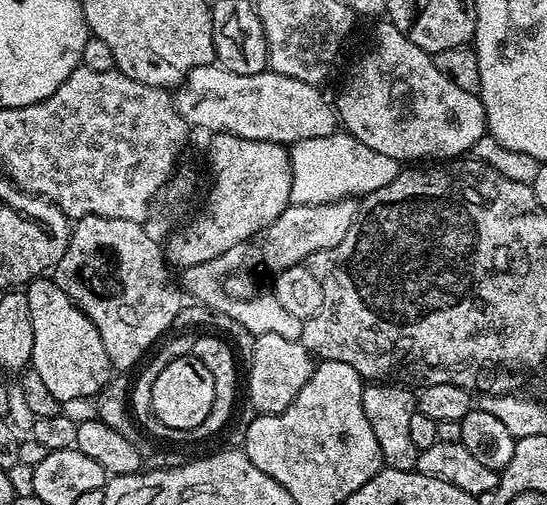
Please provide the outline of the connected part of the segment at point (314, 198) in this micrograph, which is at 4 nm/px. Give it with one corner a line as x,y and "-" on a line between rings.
346,131
322,135
318,139
302,139
291,146
292,182
290,183
291,204
325,205
335,201
363,198
365,193
378,191
402,171
401,162
381,155
366,147

